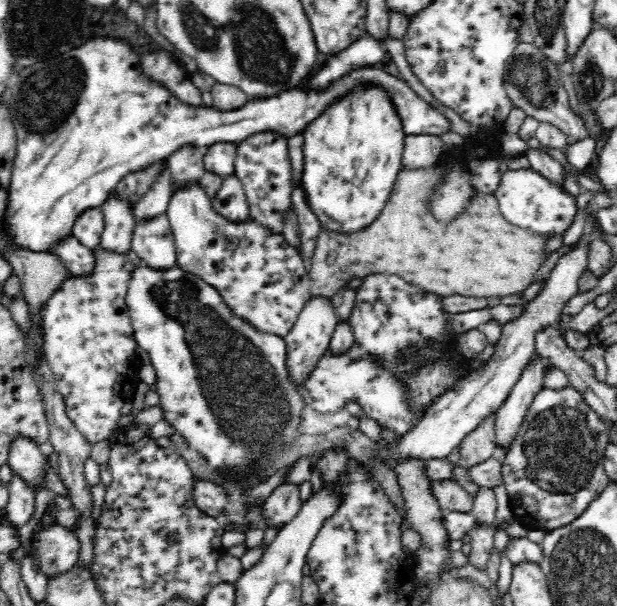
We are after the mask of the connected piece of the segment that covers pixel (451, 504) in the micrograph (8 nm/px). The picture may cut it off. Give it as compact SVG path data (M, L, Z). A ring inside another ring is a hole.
M436 481L432 483L432 494L442 510L460 512L466 515L474 510L474 496L468 494L457 481Z

